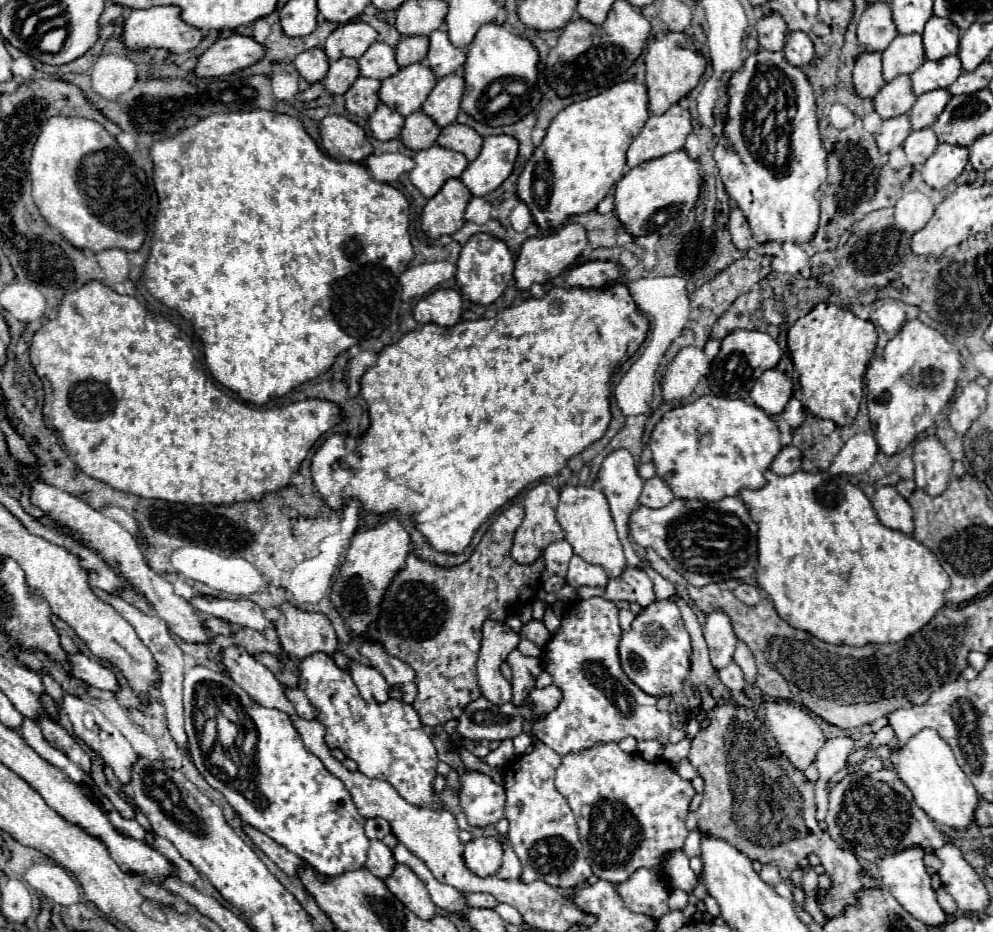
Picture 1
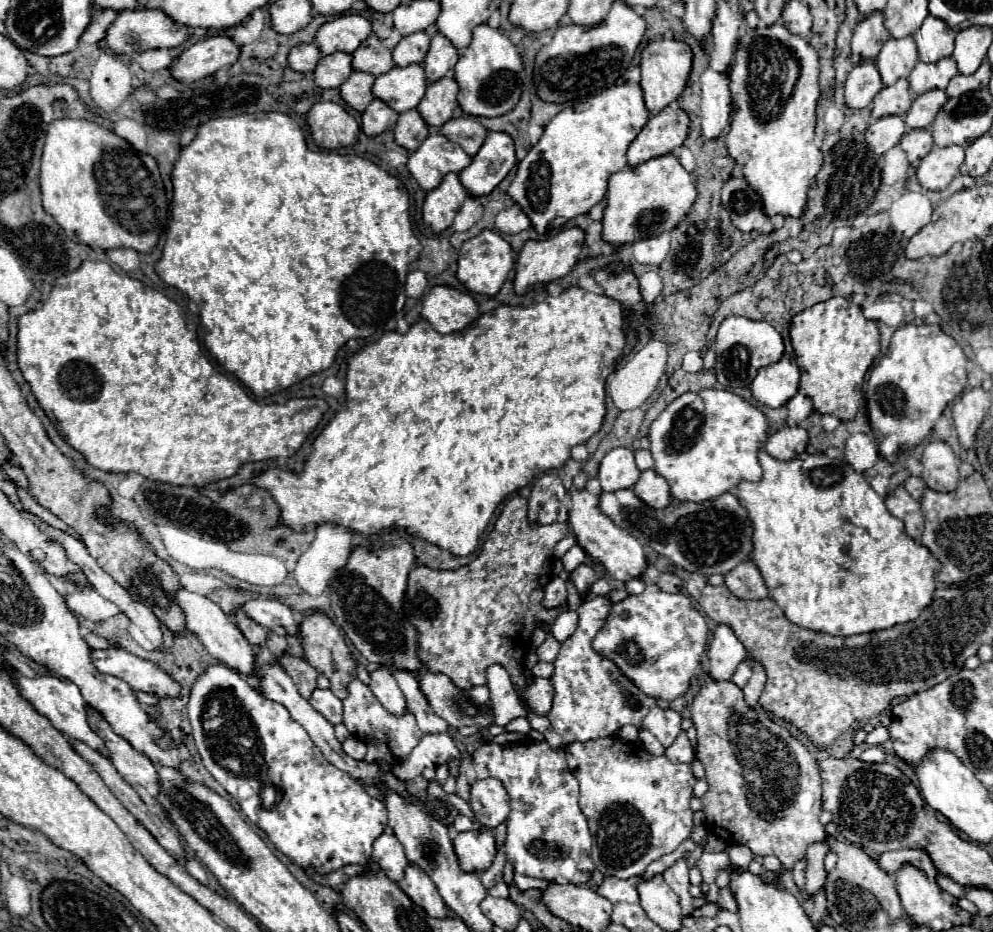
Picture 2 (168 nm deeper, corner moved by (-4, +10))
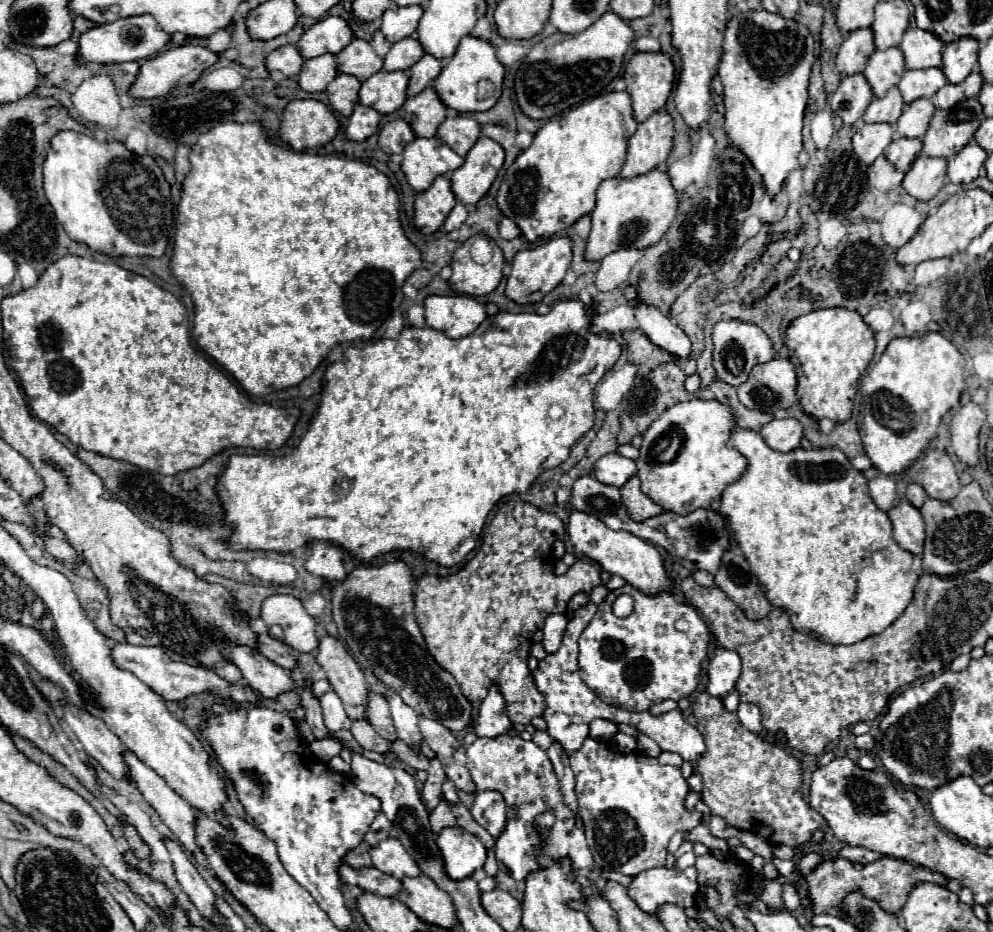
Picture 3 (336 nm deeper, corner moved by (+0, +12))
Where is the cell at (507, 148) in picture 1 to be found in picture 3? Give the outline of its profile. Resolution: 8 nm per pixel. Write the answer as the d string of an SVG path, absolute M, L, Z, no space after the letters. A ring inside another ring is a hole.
M479 137L465 157L465 163L455 169L451 189L459 203L475 205L491 187L505 159L505 151L489 137Z

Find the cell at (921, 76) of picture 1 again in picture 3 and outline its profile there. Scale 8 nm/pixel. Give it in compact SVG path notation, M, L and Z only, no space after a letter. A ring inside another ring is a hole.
M933 67L933 69L907 69L897 87L903 95L903 103L911 103L921 97L931 99L943 85L947 85L947 77L943 75L941 69Z

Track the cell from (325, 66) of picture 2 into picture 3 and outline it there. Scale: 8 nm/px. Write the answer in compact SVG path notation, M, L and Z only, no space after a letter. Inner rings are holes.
M325 53L313 59L305 59L299 73L299 87L307 93L321 93L337 77L335 55Z

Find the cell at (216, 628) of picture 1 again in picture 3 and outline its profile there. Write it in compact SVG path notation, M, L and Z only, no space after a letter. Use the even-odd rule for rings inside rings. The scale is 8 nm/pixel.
M267 633L259 635L259 651L273 663L277 663L279 667L291 671L295 665L297 665L297 659L293 657L291 649L283 643L283 641L277 641L277 639L271 639Z

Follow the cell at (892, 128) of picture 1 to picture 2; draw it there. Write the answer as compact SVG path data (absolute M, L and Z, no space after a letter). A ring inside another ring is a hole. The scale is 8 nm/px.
M887 115L869 125L865 139L877 155L883 155L885 151L889 151L891 147L895 147L899 143L899 139L903 137L905 131L907 131L907 125L905 125L903 117Z

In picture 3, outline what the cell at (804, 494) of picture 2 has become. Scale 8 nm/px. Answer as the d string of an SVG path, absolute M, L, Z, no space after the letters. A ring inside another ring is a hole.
M735 427L731 433L731 445L747 459L747 469L745 473L733 483L729 485L723 495L721 495L721 505L719 505L719 513L723 513L723 517L727 517L727 525L735 535L737 545L741 547L743 555L747 557L753 575L759 579L759 587L763 591L763 597L767 597L767 601L773 607L779 607L783 611L789 613L791 623L797 631L813 635L825 643L857 643L863 641L865 637L877 635L881 631L885 631L909 605L909 601L913 599L915 593L915 585L917 585L917 575L913 573L911 565L913 565L913 555L905 549L901 549L893 535L891 535L891 521L887 517L887 513L883 513L881 509L877 509L877 505L873 503L873 499L869 497L869 489L867 489L867 479L863 477L863 473L859 473L857 469L851 467L849 459L839 451L839 449L793 449L789 453L779 453L773 451L763 437L757 431L751 429L739 429Z

